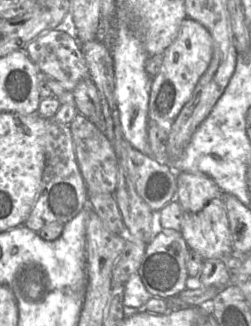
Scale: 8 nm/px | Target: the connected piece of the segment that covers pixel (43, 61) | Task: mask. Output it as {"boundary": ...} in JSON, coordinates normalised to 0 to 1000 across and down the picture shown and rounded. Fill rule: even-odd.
{"boundary":[[[195,92],[108,135],[96,160],[159,227],[187,230],[287,282],[355,218],[319,132],[283,92]]]}

